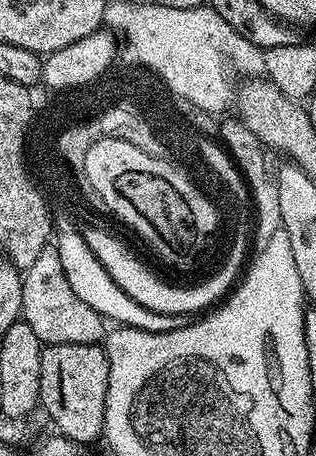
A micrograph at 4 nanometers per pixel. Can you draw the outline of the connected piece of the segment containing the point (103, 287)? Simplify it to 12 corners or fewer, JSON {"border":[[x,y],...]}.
{"border":[[78,227],[55,228],[69,286],[104,319],[165,333],[189,314],[161,314],[129,298]]}

